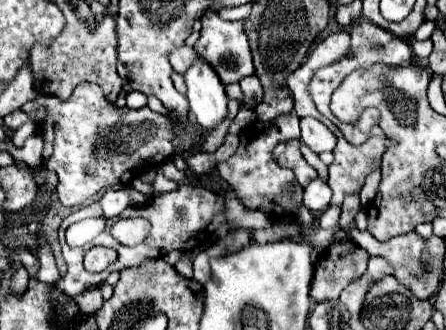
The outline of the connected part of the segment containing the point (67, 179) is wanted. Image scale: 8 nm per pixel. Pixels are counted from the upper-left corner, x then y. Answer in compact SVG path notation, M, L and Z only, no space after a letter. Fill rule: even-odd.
M80 83L80 85L76 85L76 89L72 91L72 97L68 99L68 101L60 101L58 97L54 97L54 95L38 95L34 101L30 101L30 103L26 103L24 107L22 107L22 111L24 113L28 113L34 121L36 121L36 125L40 125L42 123L42 139L44 139L44 151L42 151L42 163L44 163L44 167L48 167L48 169L52 169L52 171L56 171L56 175L58 175L58 179L60 179L60 183L58 183L58 199L60 199L60 203L62 205L66 205L66 207L78 207L78 205L82 205L84 201L88 201L90 197L94 197L96 193L100 193L100 191L104 191L106 187L110 187L110 185L114 185L114 183L130 183L134 177L140 177L142 173L146 173L146 171L150 171L150 169L158 169L164 161L168 161L172 155L176 155L176 149L172 147L172 139L178 135L180 137L180 145L182 145L182 149L190 149L194 143L196 143L196 139L198 139L198 129L192 125L192 123L186 123L186 125L182 125L182 133L180 133L180 129L178 129L178 123L176 121L172 121L170 117L164 117L164 115L160 115L160 113L154 113L154 111L150 111L148 107L142 107L140 111L132 111L132 109L118 109L114 103L110 103L108 99L104 99L104 93L102 93L102 89L96 85L96 83ZM38 105L42 105L44 109L46 109L46 115L44 115L44 119L42 121L36 121L36 109L38 109Z

